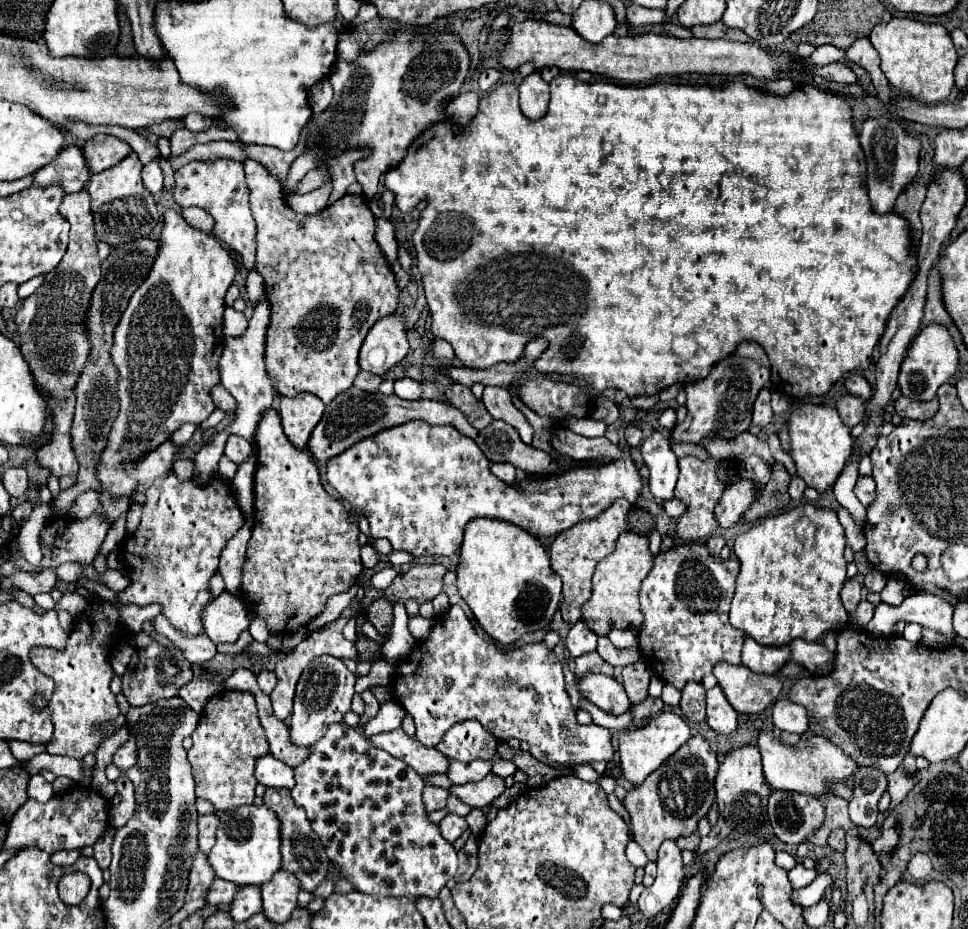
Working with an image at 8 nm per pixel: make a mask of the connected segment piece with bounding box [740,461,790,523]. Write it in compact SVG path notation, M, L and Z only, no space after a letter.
M776 461L772 465L772 477L770 477L768 485L762 489L758 501L754 501L748 507L748 511L740 517L740 523L750 523L760 517L766 517L770 511L784 509L790 503L788 483L790 483L790 473L786 471L786 467L782 463Z

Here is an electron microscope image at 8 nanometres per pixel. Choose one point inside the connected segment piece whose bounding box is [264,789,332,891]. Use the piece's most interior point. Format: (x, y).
(302, 854)

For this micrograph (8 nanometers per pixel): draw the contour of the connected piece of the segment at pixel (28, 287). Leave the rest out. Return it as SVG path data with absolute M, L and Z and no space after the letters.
M40 275L40 277L34 277L34 279L30 279L30 281L26 281L18 287L18 297L20 299L26 299L26 297L30 297L40 285L42 285L42 281L44 281L44 277Z

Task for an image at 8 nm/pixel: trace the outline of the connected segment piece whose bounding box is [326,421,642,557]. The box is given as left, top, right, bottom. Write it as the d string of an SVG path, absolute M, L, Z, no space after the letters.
M408 421L392 429L384 429L372 437L366 437L332 457L326 465L326 479L336 489L340 499L346 499L354 509L360 509L370 523L370 535L374 539L388 539L394 549L408 551L414 557L420 555L454 555L462 545L464 527L478 517L502 519L514 523L534 537L554 537L578 521L590 519L610 505L614 499L628 499L636 503L640 497L642 477L630 457L630 445L624 441L624 431L630 423L620 425L620 449L622 457L610 463L582 463L570 469L548 475L524 475L522 481L508 485L490 473L490 461L480 447L452 425L434 427L426 421Z

